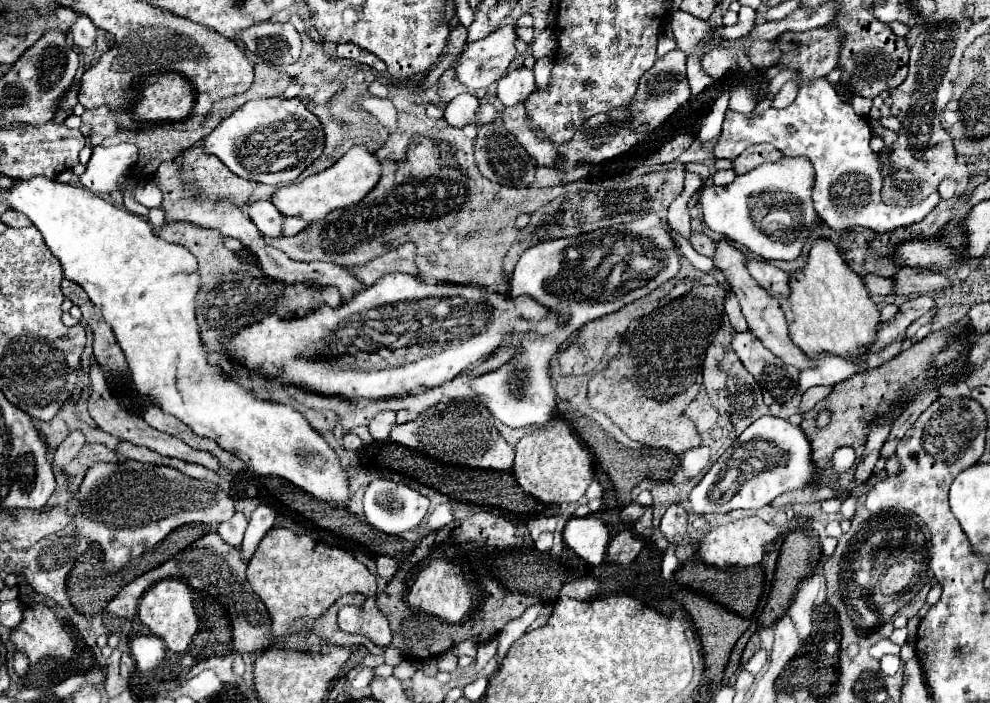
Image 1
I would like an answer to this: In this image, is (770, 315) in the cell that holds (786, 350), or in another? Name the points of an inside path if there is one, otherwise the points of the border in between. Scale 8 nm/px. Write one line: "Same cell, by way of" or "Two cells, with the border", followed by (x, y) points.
Same cell, by way of (781, 333)

